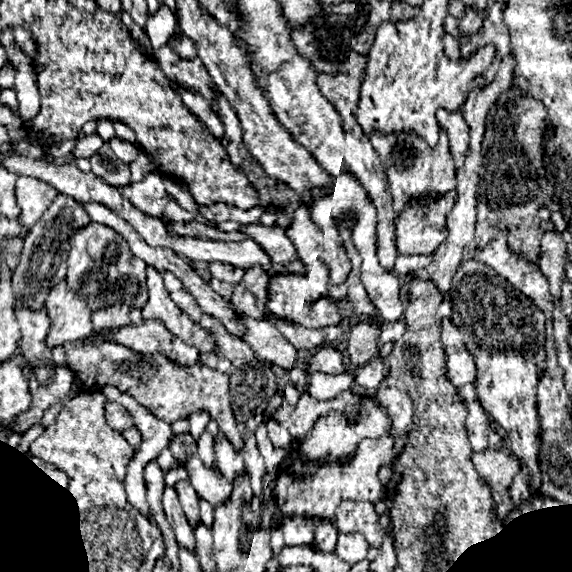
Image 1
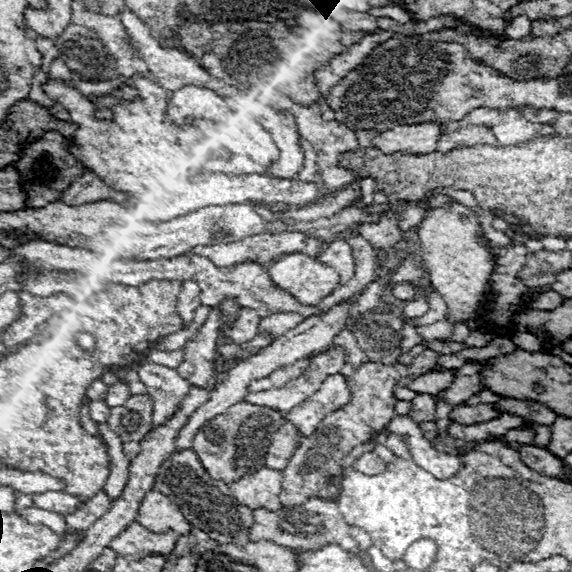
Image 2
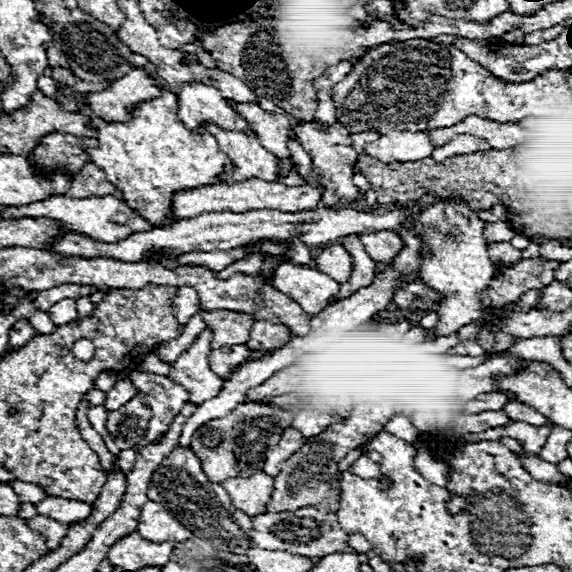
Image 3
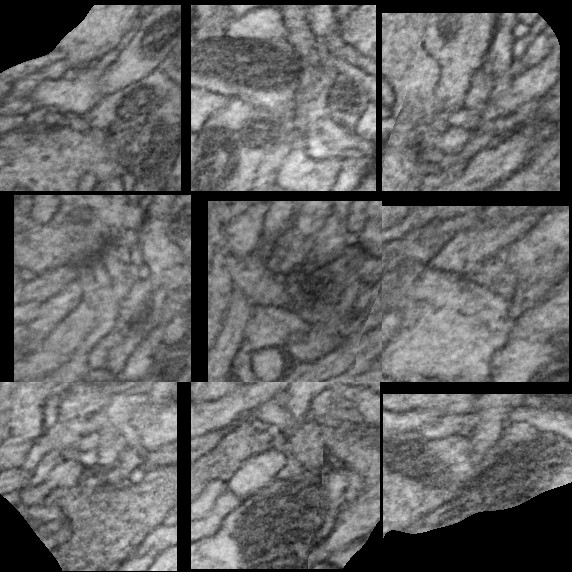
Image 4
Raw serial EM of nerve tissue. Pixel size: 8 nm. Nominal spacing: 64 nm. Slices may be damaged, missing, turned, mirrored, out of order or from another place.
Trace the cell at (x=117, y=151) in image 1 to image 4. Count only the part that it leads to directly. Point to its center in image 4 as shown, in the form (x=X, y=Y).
(x=369, y=125)

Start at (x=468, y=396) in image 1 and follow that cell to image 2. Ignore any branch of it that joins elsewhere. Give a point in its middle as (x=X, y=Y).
(x=469, y=136)

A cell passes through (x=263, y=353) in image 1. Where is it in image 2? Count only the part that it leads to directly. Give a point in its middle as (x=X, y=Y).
(x=365, y=256)

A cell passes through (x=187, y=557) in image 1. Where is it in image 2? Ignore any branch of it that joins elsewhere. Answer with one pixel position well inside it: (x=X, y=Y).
(x=521, y=436)

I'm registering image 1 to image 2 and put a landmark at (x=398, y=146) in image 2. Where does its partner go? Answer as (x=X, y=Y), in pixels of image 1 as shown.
(x=443, y=346)

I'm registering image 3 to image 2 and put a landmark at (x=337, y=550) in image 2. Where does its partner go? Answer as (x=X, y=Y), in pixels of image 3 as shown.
(x=333, y=556)

